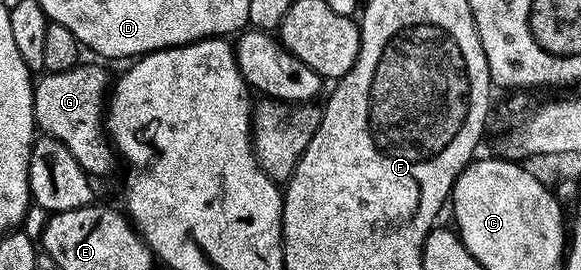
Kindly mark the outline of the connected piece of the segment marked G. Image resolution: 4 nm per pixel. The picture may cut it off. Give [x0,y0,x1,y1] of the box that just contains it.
[34,64,116,175]

